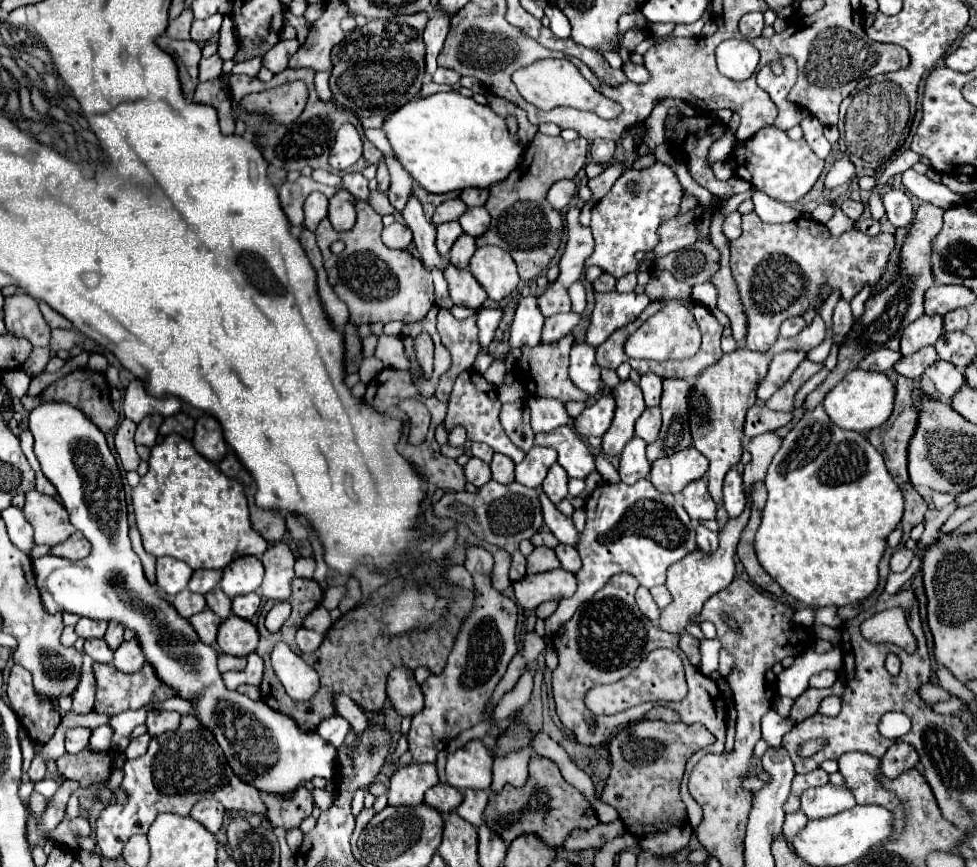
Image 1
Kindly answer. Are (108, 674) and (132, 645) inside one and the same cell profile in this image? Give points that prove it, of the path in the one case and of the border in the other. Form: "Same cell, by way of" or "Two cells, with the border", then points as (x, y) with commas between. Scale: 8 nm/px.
Two cells, with the border (111, 664), (114, 665), (114, 667), (116, 667), (118, 671), (130, 674), (139, 671), (145, 665), (145, 663)

